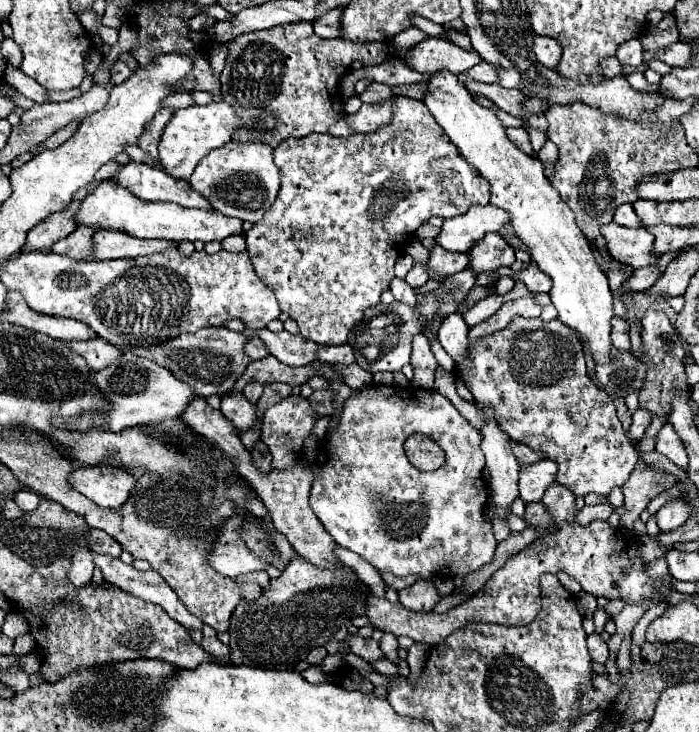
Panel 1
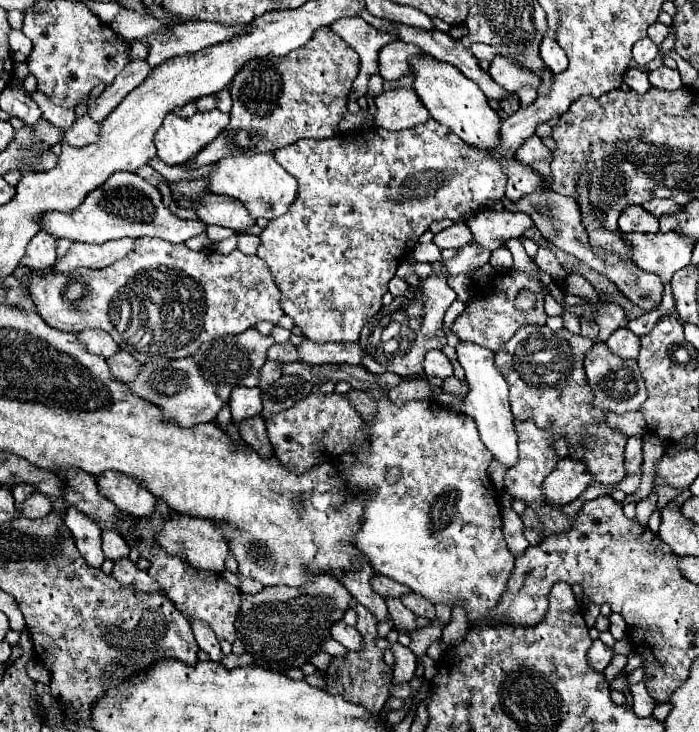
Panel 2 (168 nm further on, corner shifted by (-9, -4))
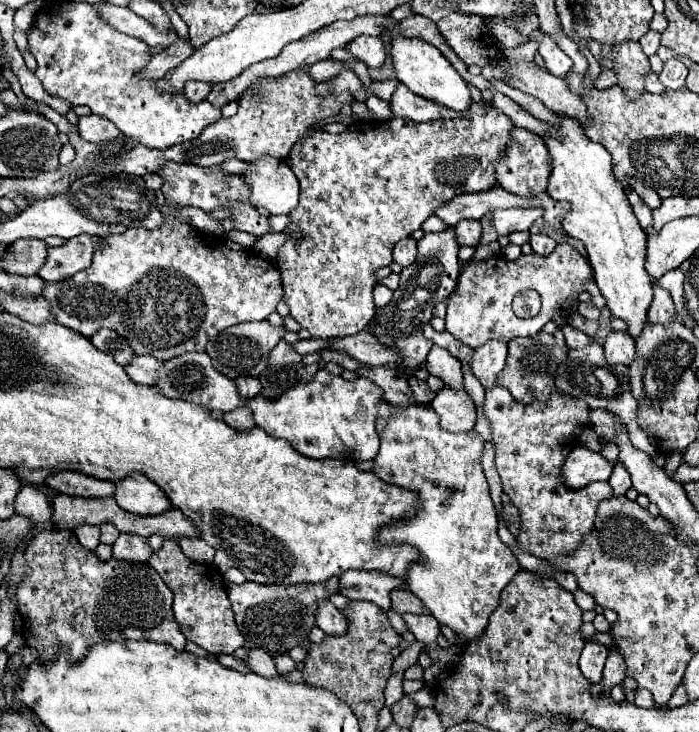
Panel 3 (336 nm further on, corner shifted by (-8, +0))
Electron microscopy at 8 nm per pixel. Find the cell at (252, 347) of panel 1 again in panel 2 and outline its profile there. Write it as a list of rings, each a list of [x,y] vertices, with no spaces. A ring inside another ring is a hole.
[[[286,342],[286,344],[274,344],[270,350],[268,350],[268,360],[276,360],[276,362],[298,362],[298,350],[292,342]]]

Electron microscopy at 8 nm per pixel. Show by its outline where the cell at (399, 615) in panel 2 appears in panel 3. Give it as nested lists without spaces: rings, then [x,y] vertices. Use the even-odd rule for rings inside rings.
[[[405,614],[403,616],[409,632],[413,632],[413,636],[427,644],[427,646],[437,646],[437,636],[441,634],[439,630],[439,622],[433,616],[417,616],[417,614]]]

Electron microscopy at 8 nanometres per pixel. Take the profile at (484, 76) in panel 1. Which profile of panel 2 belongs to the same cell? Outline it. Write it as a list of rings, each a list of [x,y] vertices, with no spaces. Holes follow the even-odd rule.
[[[496,56],[490,64],[490,76],[496,84],[500,84],[504,90],[508,92],[518,92],[522,86],[532,86],[532,88],[538,88],[540,86],[540,78],[528,70],[526,66],[518,64],[518,62],[512,62],[504,56]]]

